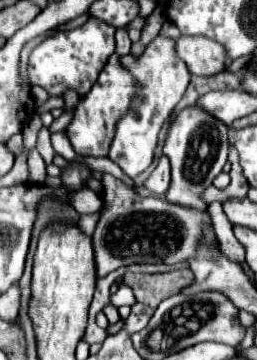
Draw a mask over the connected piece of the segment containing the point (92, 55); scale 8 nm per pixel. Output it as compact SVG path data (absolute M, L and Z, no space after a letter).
M90 17L82 27L70 31L58 31L56 35L42 41L32 53L28 63L28 75L32 85L46 89L48 95L64 95L68 89L78 91L78 95L86 95L90 87L96 83L102 67L108 57L114 53L114 27Z

